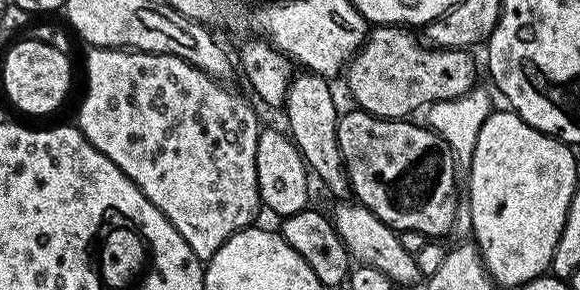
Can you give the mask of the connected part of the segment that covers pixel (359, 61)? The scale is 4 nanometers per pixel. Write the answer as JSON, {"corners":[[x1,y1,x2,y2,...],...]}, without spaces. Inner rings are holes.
{"corners":[[375,26,358,52,352,56,345,69,347,88,358,107,370,116,380,116,383,120,401,120,414,117,414,112,422,106,430,106,439,100,457,99,476,87,475,60,470,51,462,48,436,48,428,46,414,36,414,31,403,26]]}

